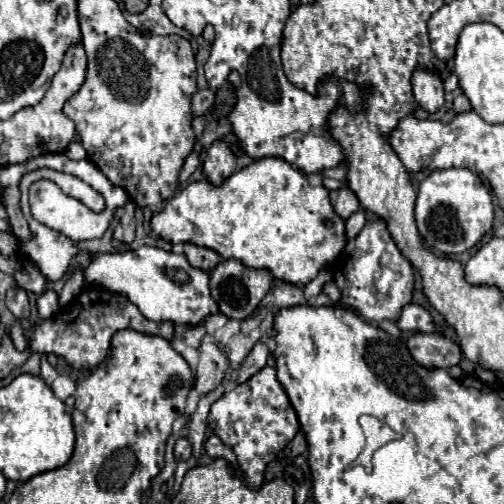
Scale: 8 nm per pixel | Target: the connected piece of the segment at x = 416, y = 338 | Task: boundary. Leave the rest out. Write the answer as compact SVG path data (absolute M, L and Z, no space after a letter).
M416 333L408 339L408 349L412 357L428 369L440 367L450 369L460 363L462 351L460 345L452 339L446 339L440 333Z

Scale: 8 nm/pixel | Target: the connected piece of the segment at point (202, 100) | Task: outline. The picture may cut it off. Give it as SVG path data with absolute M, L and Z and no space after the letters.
M200 89L192 97L192 115L200 117L214 105L214 91L212 89Z

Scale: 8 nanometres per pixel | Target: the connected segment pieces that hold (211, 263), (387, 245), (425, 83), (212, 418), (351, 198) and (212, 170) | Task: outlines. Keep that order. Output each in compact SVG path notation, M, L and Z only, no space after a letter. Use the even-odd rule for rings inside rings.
M184 243L184 255L192 263L192 267L198 267L202 271L212 271L220 263L220 255L216 251L192 243Z
M384 219L368 221L364 229L358 233L358 237L350 239L340 257L332 263L332 277L338 289L342 291L342 303L348 307L354 307L358 315L362 315L366 321L382 321L390 319L396 321L400 317L402 307L406 307L412 301L412 289L414 289L414 271L412 265L402 257L400 249L390 237L390 231L386 229ZM386 265L394 271L398 271L398 279L392 283L390 291L386 295L374 291L374 279L380 277L380 267Z
M454 59L446 61L446 68L441 71L414 71L412 75L412 87L414 87L414 97L418 105L428 111L436 113L444 105L444 87L440 81L440 74L450 72L454 67Z
M264 367L246 383L236 385L228 395L216 401L210 409L208 425L224 445L232 447L250 487L262 485L262 473L268 465L268 457L280 453L300 429L296 411L290 407L290 399L284 387L278 383L276 371L272 367Z
M342 187L338 191L330 191L330 201L334 205L334 211L342 217L342 219L348 219L352 213L356 213L360 209L360 203L358 203L358 197L348 189L348 187Z
M216 141L204 157L204 165L202 165L204 179L218 187L234 173L234 165L236 165L236 157L230 151L230 147L222 141Z

